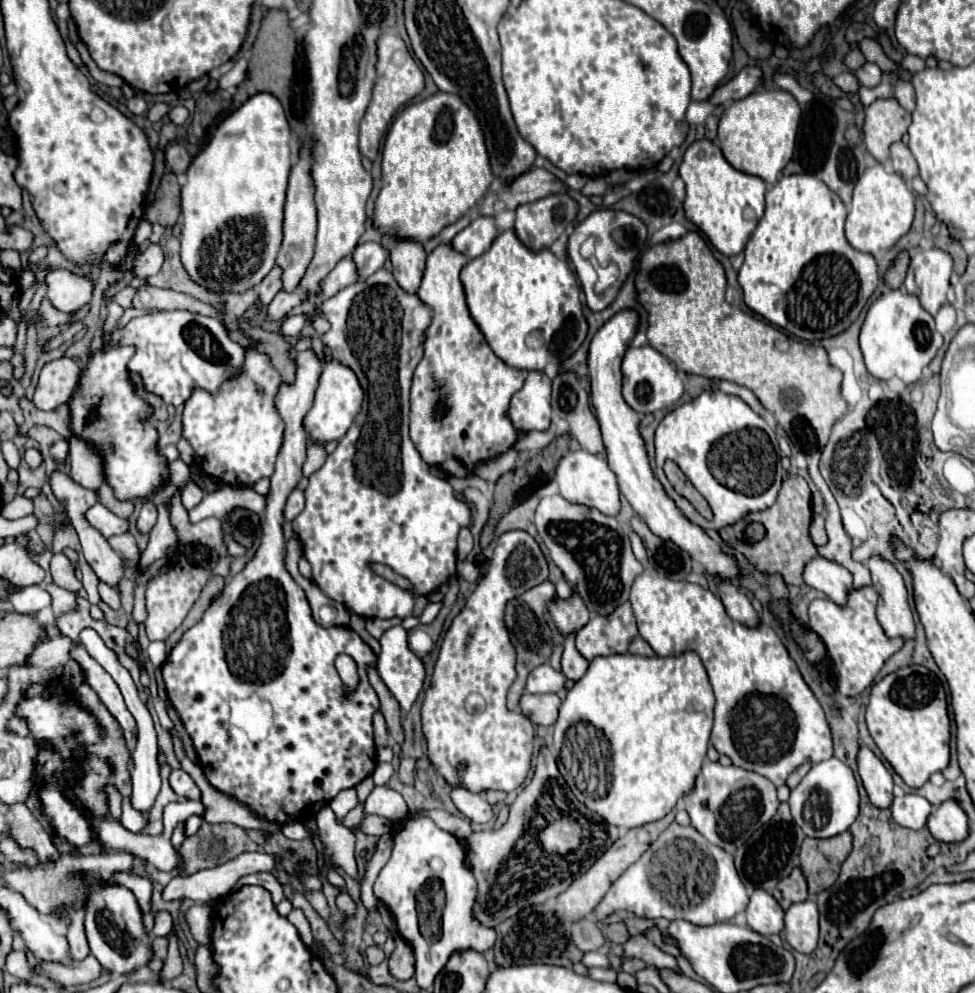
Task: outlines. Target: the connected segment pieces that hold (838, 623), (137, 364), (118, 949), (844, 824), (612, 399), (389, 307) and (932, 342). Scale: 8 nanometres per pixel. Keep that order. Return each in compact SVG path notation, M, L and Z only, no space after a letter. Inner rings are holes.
M861 587L847 595L845 605L837 605L831 599L815 599L809 605L807 629L825 643L825 657L815 663L815 671L821 681L831 683L833 697L859 695L873 683L883 663L905 643L905 639L887 639L883 635L883 627L877 621L877 599L879 595L873 587Z
M155 311L135 317L125 327L115 329L109 343L133 345L135 355L127 369L141 375L145 391L175 407L183 405L197 387L215 393L243 363L243 347L227 337L221 321L191 311Z
M97 885L91 889L87 899L87 915L85 915L85 931L91 955L101 963L101 967L109 973L131 975L141 967L149 965L153 957L151 937L145 931L141 909L137 905L135 895L119 885Z
M837 757L815 763L811 771L801 779L801 783L791 791L789 805L795 823L807 837L827 839L847 831L859 815L859 793L853 771Z
M623 309L613 315L591 339L589 347L589 379L591 379L591 403L595 407L595 415L601 427L603 443L607 449L607 459L611 471L617 475L619 489L631 503L631 507L645 519L649 529L659 535L661 539L669 539L681 549L685 549L693 559L697 559L709 575L717 575L723 579L735 579L739 575L737 563L733 557L723 555L719 545L707 537L707 533L685 519L685 515L675 507L675 503L663 491L659 479L653 475L647 459L647 451L643 439L639 435L639 413L627 407L625 399L621 397L621 359L625 349L631 345L639 329L639 313L633 309Z
M383 267L365 281L345 287L331 299L321 299L319 311L331 323L331 329L321 335L323 345L331 349L335 361L355 371L365 399L361 413L337 449L327 457L325 465L309 477L305 489L307 505L293 519L293 531L301 541L305 559L313 567L313 581L325 595L361 617L407 617L413 613L419 595L433 593L455 573L457 535L461 527L471 523L467 503L455 497L453 487L445 479L429 471L429 465L419 457L409 439L409 387L417 363L417 359L411 357L411 349L423 343L423 333L417 325L423 315L431 321L431 309L425 307L417 295L407 295L407 291L395 283L391 271ZM373 563L389 565L395 573L409 579L413 589L407 591L383 579L371 569Z
M889 289L881 293L869 305L863 327L859 331L859 347L867 371L883 381L899 377L905 383L915 383L921 377L923 367L929 365L941 345L943 335L935 329L933 317L921 307L917 295L901 289Z

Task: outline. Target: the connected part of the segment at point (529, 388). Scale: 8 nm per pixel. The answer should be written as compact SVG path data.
M529 371L523 387L509 405L511 423L517 431L547 431L551 423L551 379L543 371Z

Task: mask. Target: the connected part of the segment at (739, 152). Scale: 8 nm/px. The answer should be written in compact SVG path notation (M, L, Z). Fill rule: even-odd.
M765 91L751 93L745 99L733 101L719 121L719 143L725 159L743 173L757 175L765 183L773 185L783 167L791 161L795 149L795 137L799 129L801 107L789 91Z

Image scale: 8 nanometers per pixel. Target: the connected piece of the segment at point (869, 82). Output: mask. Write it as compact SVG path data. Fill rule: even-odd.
M865 63L863 67L859 67L855 71L855 77L857 77L859 85L863 85L863 87L875 87L881 81L881 69L875 63Z

